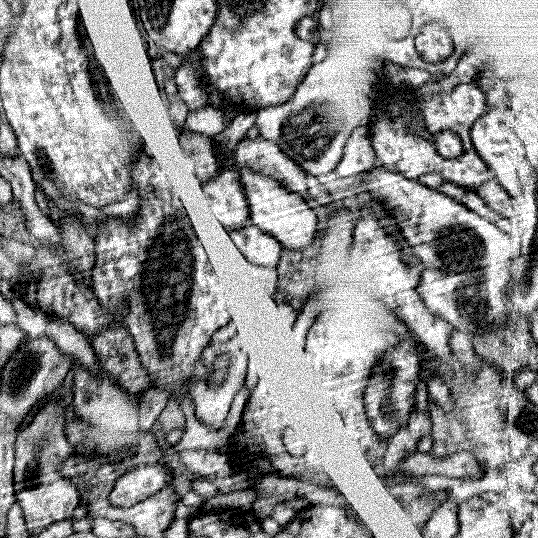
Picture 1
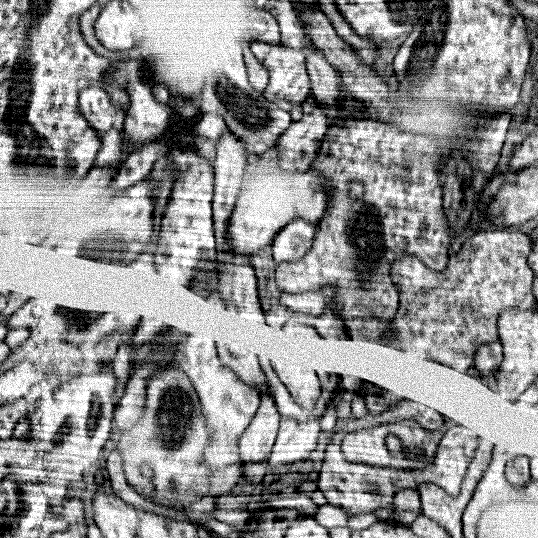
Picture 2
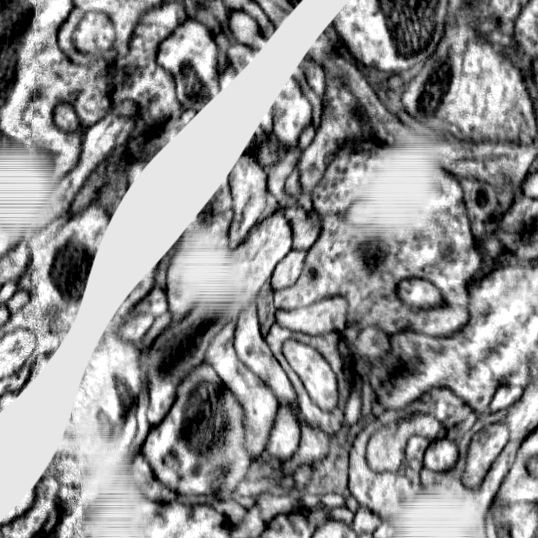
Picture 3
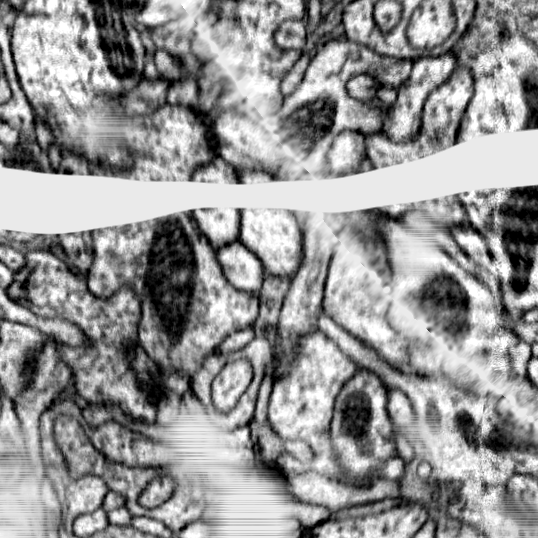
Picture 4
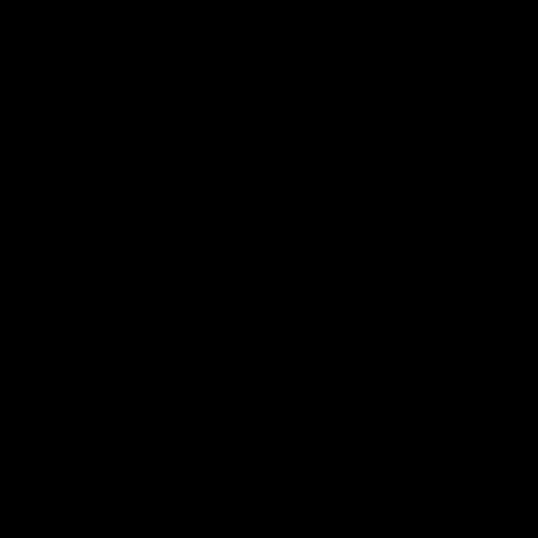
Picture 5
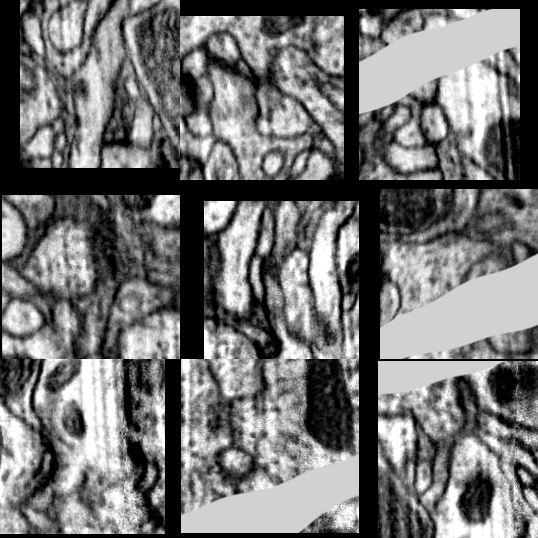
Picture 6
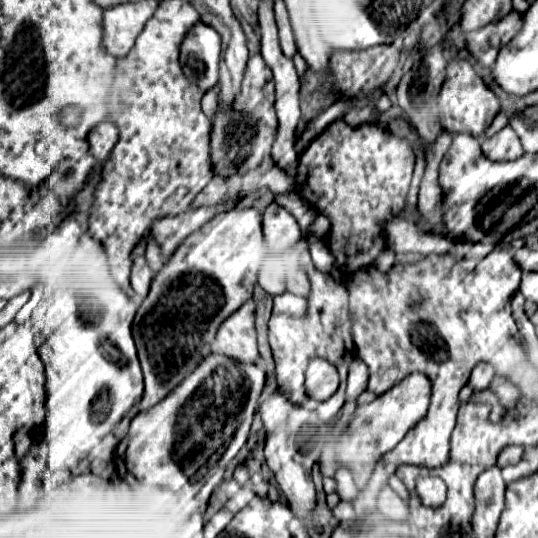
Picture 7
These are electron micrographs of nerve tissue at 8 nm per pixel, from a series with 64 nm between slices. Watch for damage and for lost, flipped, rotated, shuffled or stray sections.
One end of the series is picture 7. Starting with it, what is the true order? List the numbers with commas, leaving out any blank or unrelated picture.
7, 6, 3, 2, 4, 1

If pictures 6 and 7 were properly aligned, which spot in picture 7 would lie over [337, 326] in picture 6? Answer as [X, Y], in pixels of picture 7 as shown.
[219, 136]

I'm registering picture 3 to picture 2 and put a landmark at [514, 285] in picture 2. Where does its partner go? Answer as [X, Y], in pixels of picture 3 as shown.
[537, 321]

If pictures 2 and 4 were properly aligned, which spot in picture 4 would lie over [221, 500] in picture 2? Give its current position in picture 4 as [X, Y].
[299, 501]

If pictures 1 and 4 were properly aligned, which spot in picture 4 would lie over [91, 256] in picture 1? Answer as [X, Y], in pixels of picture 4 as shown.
[92, 264]

